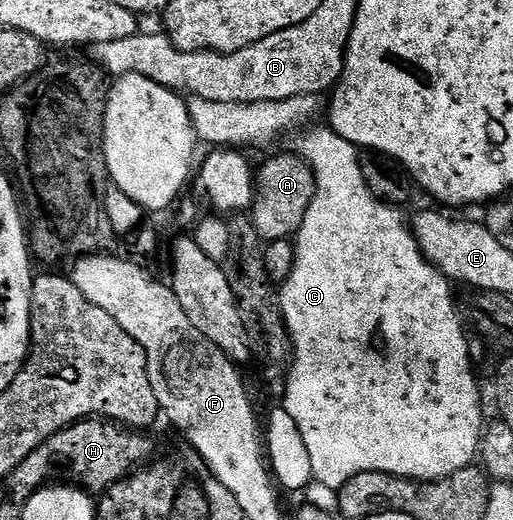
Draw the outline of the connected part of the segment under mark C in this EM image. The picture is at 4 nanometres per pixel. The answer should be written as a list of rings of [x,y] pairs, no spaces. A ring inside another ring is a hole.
[[[327,125],[316,127],[313,131],[304,131],[300,135],[300,140],[297,141],[294,147],[295,154],[304,159],[310,165],[310,169],[316,178],[316,192],[314,193],[314,201],[310,201],[310,209],[306,209],[306,217],[302,221],[299,231],[294,236],[296,244],[296,261],[294,263],[294,273],[290,273],[290,277],[279,288],[280,292],[280,308],[284,310],[284,320],[288,326],[288,332],[292,335],[292,354],[294,356],[291,368],[286,376],[286,386],[284,391],[283,410],[290,413],[290,417],[294,417],[294,425],[298,425],[298,433],[302,433],[302,441],[306,441],[306,450],[310,452],[310,469],[312,470],[312,478],[315,482],[322,485],[330,485],[339,489],[342,485],[346,485],[346,481],[350,481],[350,477],[354,477],[358,473],[366,473],[367,471],[381,471],[382,473],[390,473],[391,475],[401,475],[403,479],[415,479],[417,481],[431,481],[434,479],[445,479],[454,473],[458,473],[458,469],[466,469],[473,466],[477,462],[478,452],[480,450],[480,436],[486,426],[486,418],[484,419],[484,411],[480,408],[480,389],[476,385],[475,379],[472,377],[470,367],[468,365],[468,343],[464,337],[464,331],[460,328],[460,315],[456,312],[456,303],[452,300],[453,284],[444,274],[432,263],[426,261],[426,257],[420,251],[420,246],[416,244],[416,238],[412,235],[411,226],[399,215],[395,206],[380,202],[375,199],[370,193],[370,189],[364,180],[364,174],[360,168],[361,152],[353,148],[350,141],[346,141],[339,135],[337,131],[332,130]]]

